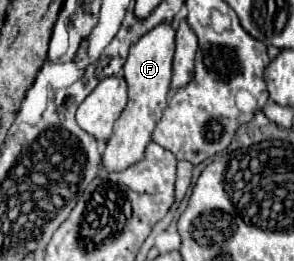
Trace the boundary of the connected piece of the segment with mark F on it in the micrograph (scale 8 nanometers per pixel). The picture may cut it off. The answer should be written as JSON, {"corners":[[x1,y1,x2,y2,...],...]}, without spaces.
{"corners":[[157,25,129,49,129,57,123,67,125,81,129,85,129,101,121,117,113,125,113,135,105,143,105,151,101,155,101,167,105,171,123,171,133,163,145,159,145,147,151,143,153,129,167,107,173,51,175,29,171,25]]}

